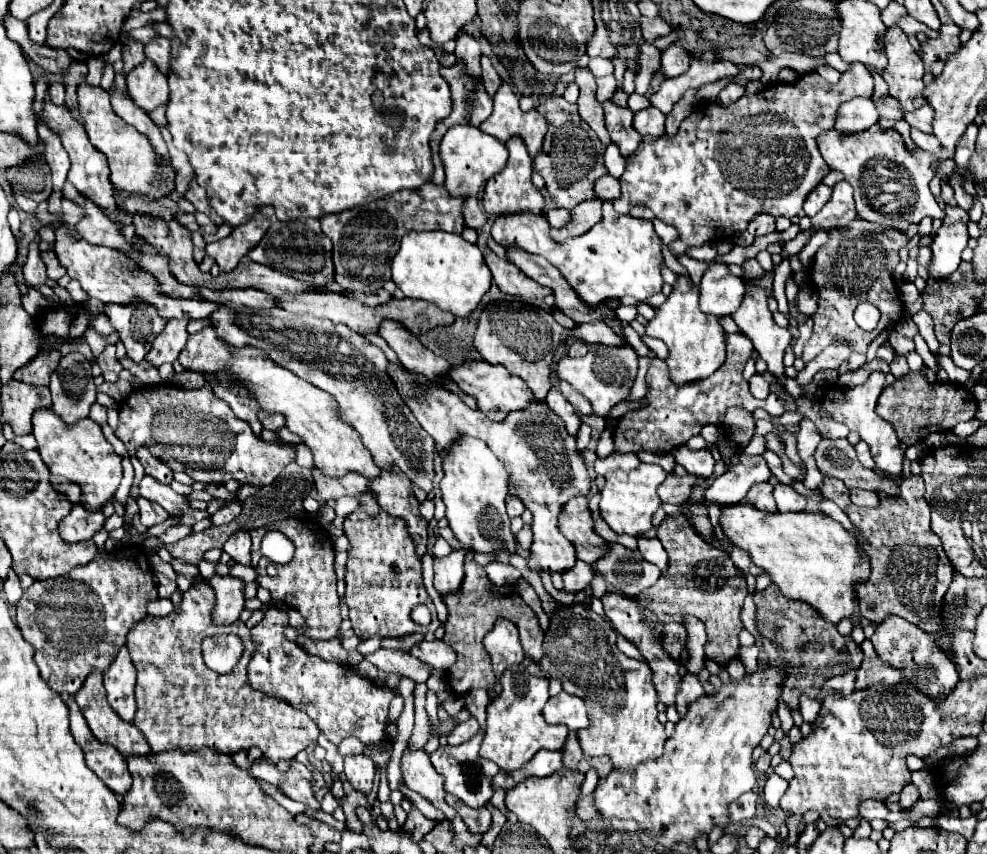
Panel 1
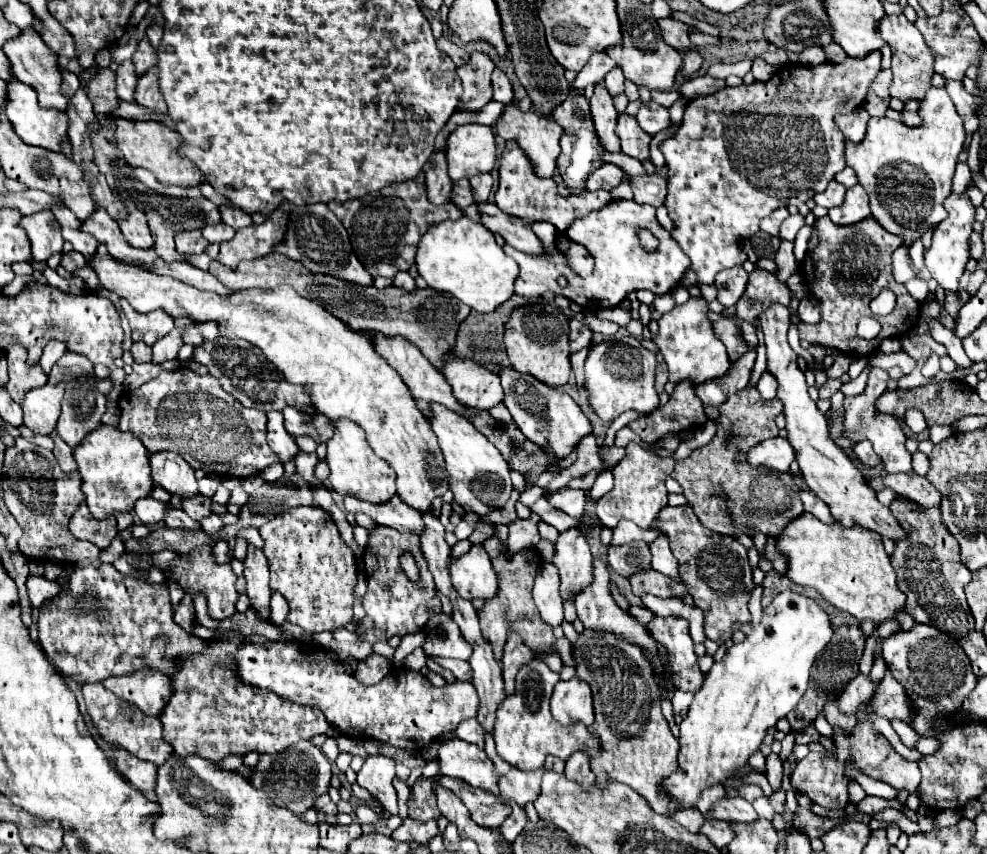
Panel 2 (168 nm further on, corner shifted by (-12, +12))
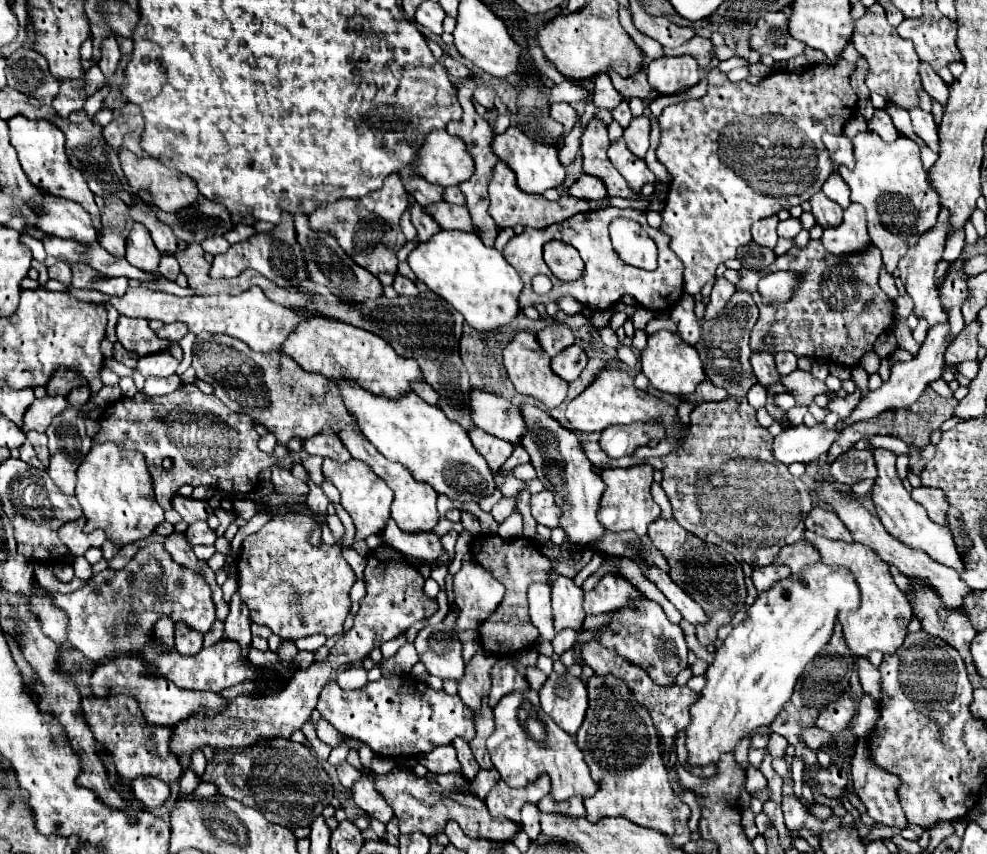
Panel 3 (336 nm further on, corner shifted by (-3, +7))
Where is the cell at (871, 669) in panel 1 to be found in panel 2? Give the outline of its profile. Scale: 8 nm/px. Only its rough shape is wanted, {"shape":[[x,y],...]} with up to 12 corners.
{"shape":[[858,674],[838,698],[842,712],[854,714],[880,682]]}

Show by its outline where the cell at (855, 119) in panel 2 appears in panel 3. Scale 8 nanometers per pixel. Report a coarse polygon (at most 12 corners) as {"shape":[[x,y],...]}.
{"shape":[[823,135],[823,143],[833,163],[853,169],[853,145],[845,135]]}

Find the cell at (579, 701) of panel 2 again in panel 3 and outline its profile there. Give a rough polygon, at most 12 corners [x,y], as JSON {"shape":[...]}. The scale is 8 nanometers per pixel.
{"shape":[[551,673],[539,691],[543,711],[569,735],[589,707],[581,679]]}

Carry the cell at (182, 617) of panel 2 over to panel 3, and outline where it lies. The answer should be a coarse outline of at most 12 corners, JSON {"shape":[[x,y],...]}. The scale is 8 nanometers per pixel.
{"shape":[[185,623],[175,627],[175,647],[185,657],[197,655],[203,635]]}

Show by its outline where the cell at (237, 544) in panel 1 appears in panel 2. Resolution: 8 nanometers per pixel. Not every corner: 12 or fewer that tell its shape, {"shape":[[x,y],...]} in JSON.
{"shape":[[248,546],[246,592],[266,620],[270,614],[270,570],[264,552]]}

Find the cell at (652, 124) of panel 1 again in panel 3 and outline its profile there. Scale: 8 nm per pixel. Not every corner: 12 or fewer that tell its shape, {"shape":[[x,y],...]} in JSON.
{"shape":[[635,117],[623,133],[629,151],[645,159],[651,123]]}

